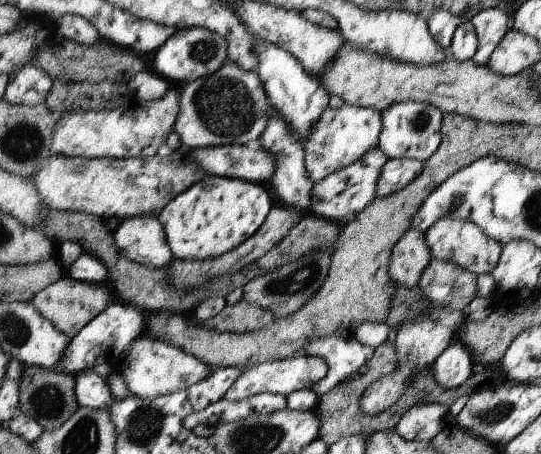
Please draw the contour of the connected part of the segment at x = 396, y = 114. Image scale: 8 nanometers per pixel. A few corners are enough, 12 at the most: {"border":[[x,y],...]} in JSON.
{"border":[[407,101],[381,114],[388,159],[426,161],[441,142],[444,114]]}

